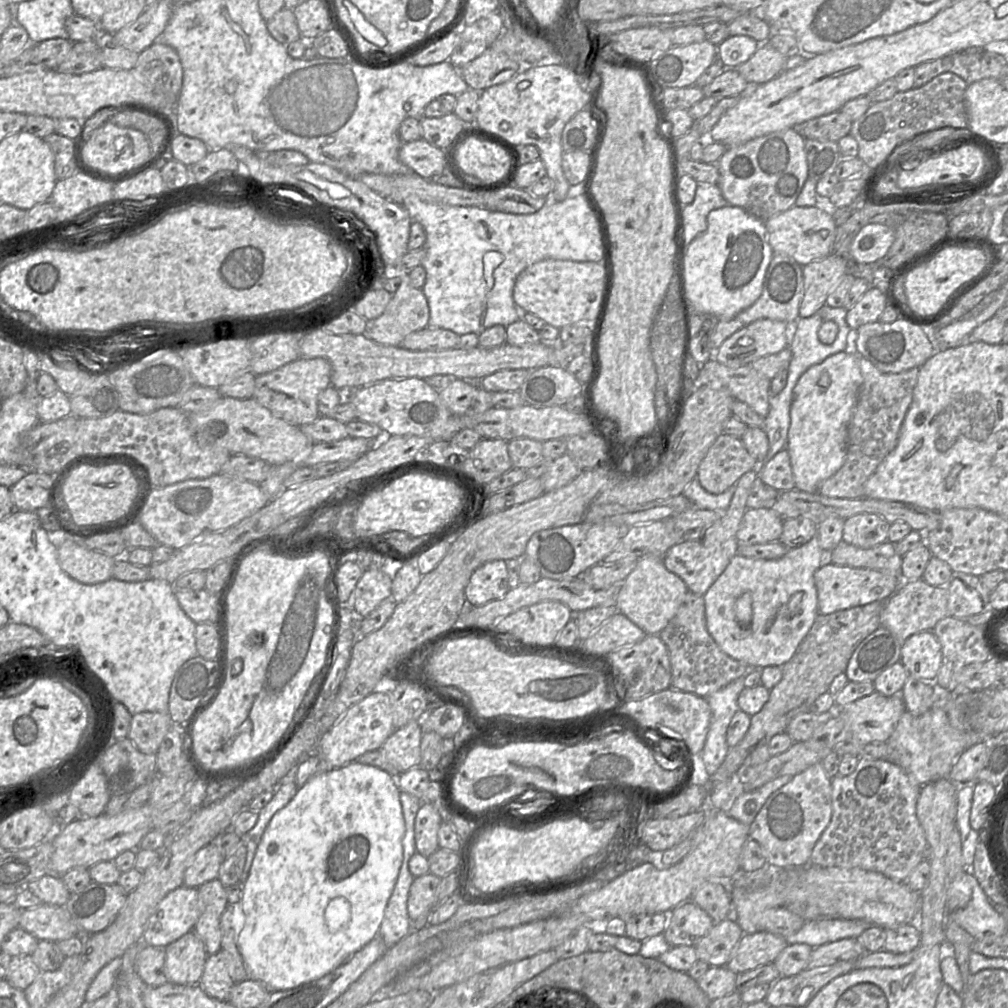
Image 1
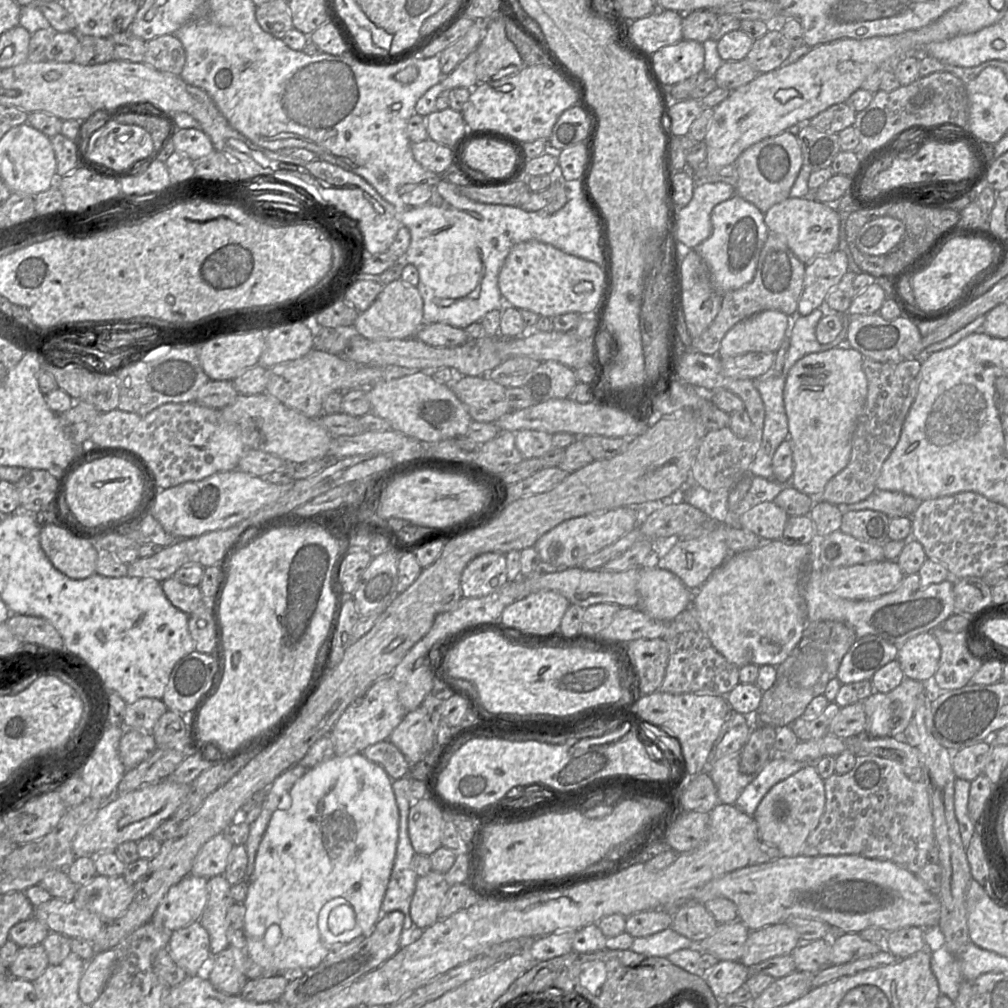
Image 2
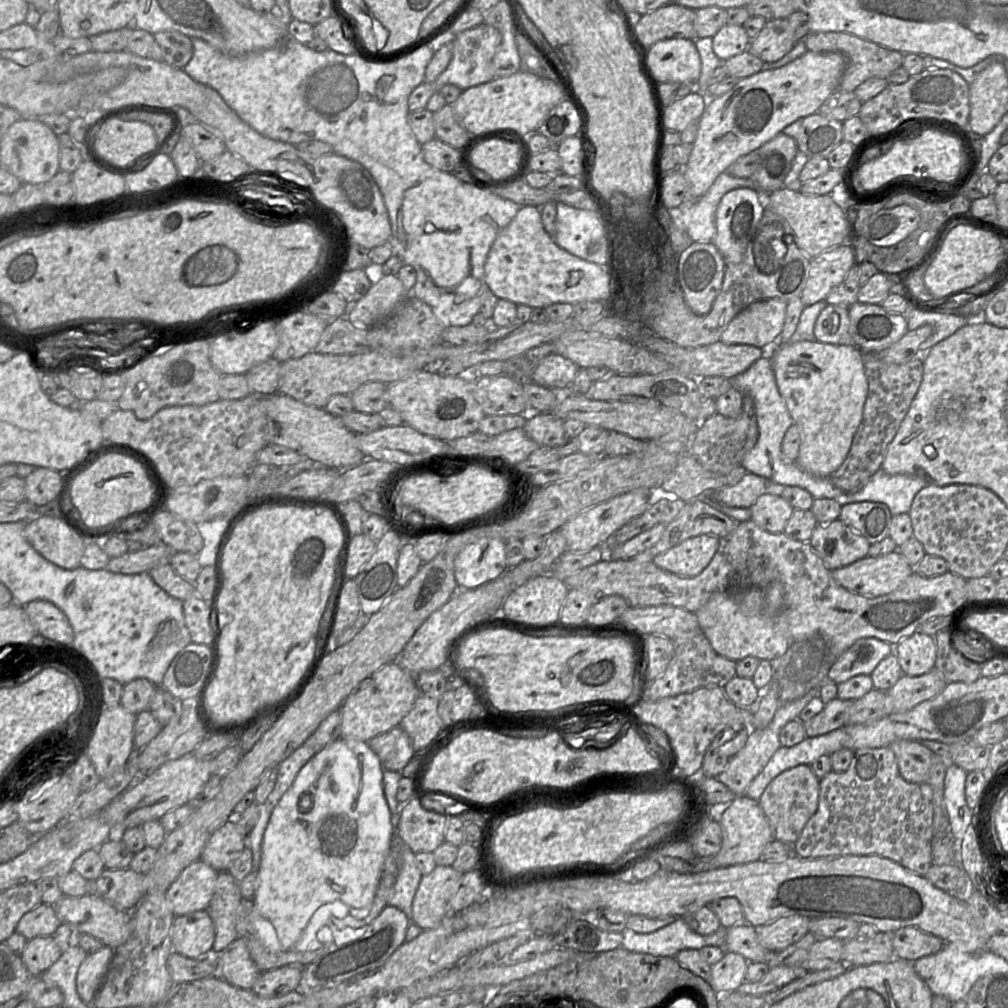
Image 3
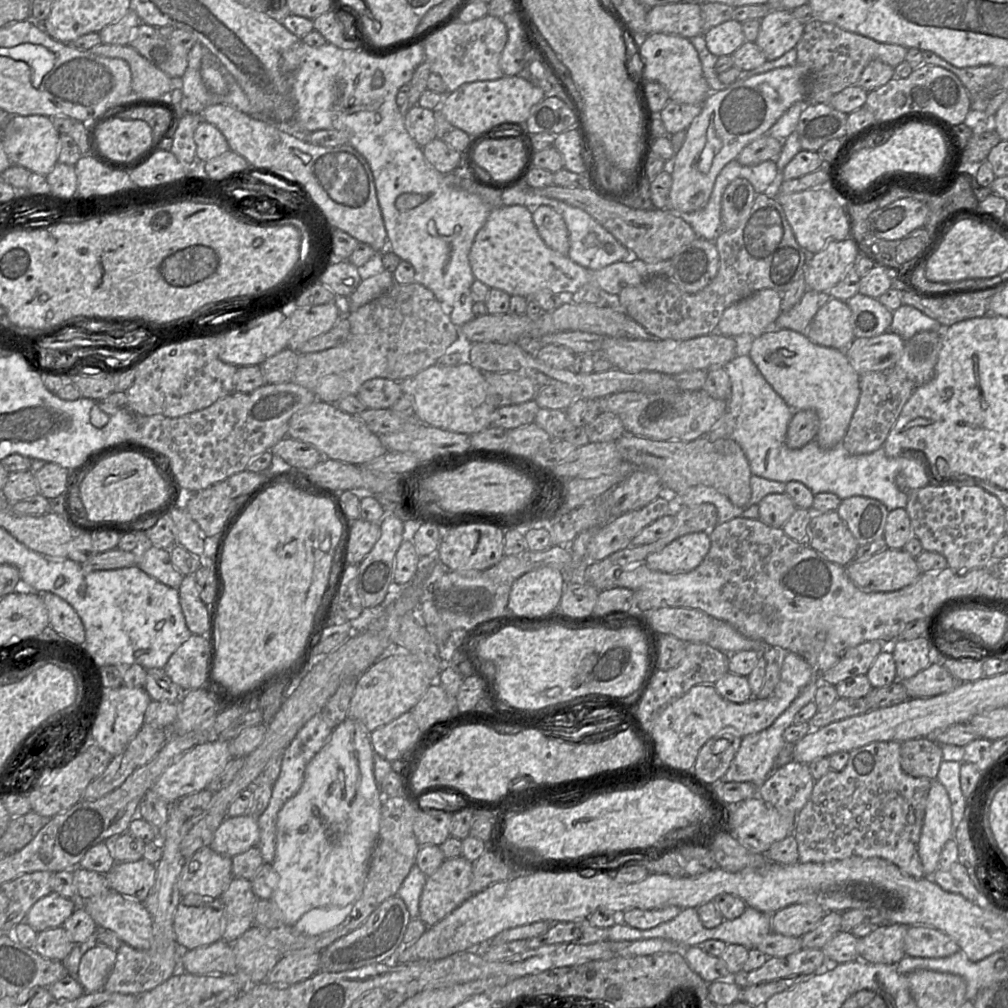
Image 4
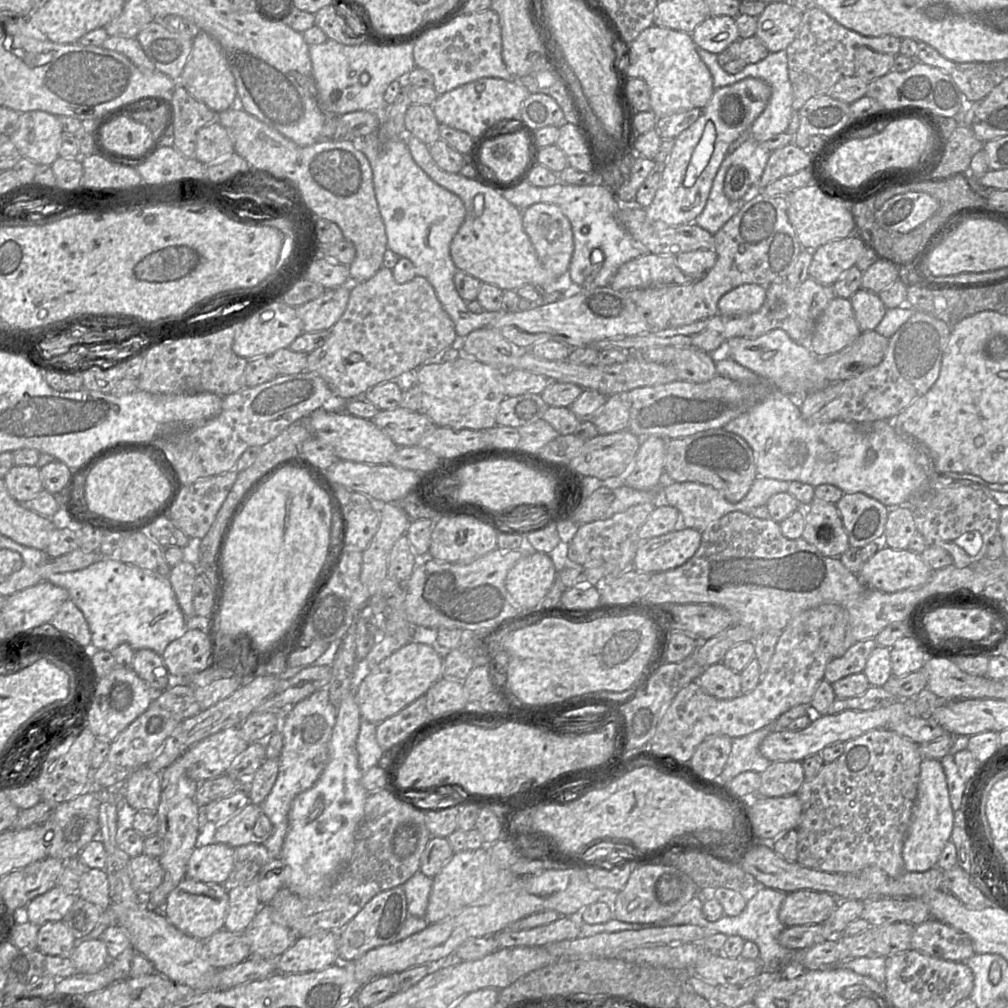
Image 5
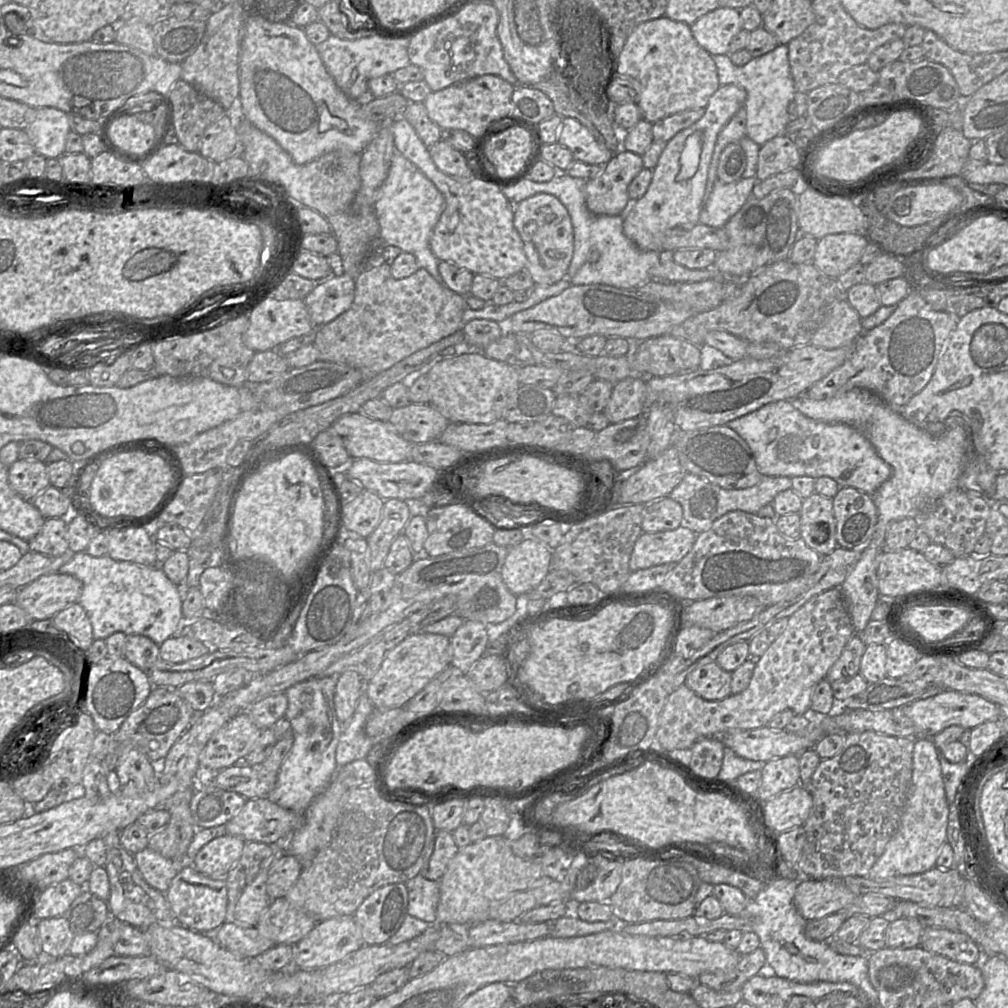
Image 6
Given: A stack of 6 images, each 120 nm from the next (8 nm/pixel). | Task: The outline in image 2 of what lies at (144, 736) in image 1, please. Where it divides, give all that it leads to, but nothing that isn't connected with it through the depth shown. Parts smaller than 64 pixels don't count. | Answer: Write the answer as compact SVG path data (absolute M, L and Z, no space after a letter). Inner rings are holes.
M140 698L126 705L124 728L153 733L157 721L167 710L162 699Z

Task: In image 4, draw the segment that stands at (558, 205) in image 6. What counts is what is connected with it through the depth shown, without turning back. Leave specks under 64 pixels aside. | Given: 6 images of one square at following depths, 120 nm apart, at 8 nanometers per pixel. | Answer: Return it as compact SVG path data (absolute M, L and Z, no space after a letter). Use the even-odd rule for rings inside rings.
M548 205L533 208L532 216L537 231L545 244L562 255L568 255L570 239L564 218Z

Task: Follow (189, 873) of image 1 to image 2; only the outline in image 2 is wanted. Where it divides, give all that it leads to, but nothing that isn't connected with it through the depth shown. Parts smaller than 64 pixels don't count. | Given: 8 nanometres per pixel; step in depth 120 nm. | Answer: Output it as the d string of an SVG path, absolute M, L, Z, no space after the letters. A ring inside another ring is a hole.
M223 832L217 834L209 839L199 851L192 865L191 873L207 879L223 875L233 848L234 845Z

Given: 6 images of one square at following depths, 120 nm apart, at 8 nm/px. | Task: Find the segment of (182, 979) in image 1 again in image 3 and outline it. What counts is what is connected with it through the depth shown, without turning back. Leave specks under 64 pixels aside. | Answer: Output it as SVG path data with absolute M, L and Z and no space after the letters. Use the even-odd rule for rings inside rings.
M208 911L175 916L172 924L173 951L189 958L212 954L215 926Z

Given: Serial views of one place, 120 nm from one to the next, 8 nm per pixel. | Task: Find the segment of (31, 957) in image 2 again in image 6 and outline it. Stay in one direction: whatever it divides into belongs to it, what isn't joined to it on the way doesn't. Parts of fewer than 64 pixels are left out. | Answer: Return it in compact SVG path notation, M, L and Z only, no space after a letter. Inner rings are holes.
M62 916L35 922L37 922L44 956L46 958L65 956L75 937L69 922Z

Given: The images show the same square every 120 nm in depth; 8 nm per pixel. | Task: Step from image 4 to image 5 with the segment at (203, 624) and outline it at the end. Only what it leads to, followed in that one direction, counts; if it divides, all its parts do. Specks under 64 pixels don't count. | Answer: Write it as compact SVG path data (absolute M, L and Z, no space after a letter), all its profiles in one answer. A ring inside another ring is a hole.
M183 560L171 567L168 576L177 602L186 618L196 616L193 607L193 584L197 575L198 568L189 561Z

